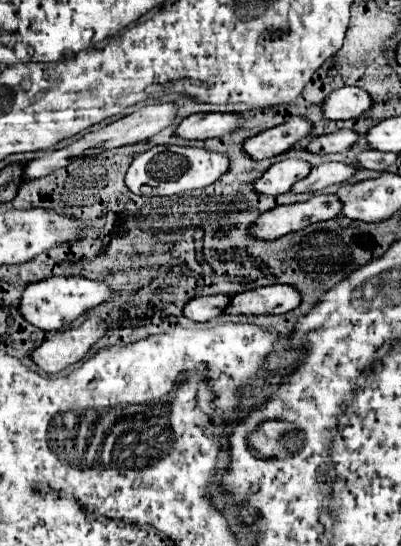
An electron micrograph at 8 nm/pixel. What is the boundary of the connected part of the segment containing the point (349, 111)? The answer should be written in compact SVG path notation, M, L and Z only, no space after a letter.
M344 86L328 96L328 100L324 102L324 114L330 120L348 120L348 118L358 118L372 106L374 100L364 88Z

